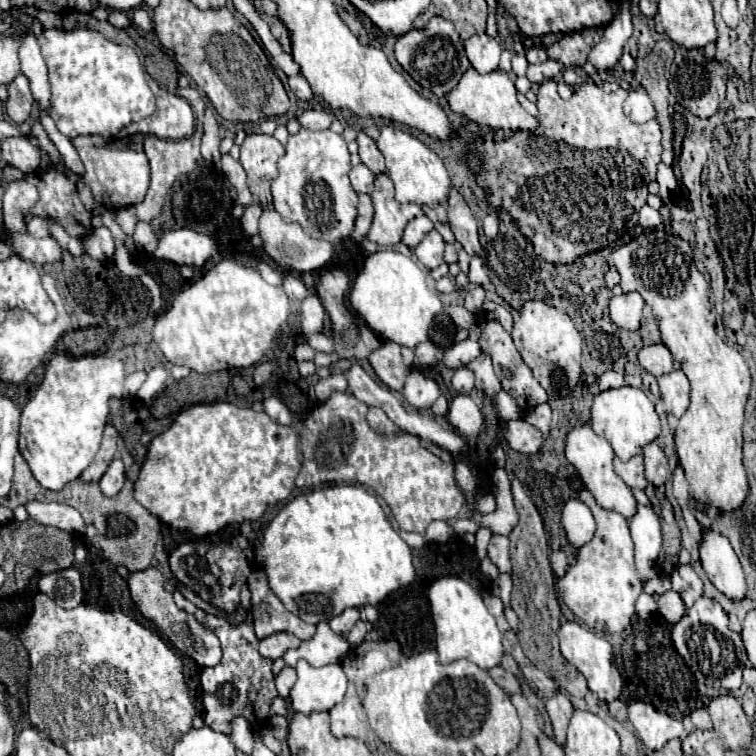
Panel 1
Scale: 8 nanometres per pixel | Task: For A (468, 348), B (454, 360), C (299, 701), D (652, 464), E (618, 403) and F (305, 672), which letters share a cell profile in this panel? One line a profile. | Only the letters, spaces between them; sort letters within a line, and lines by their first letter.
A B
C F
D
E

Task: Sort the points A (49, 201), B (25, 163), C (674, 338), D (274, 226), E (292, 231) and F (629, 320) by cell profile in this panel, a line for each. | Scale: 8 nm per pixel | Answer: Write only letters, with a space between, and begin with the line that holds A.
A
B
C
D E
F

